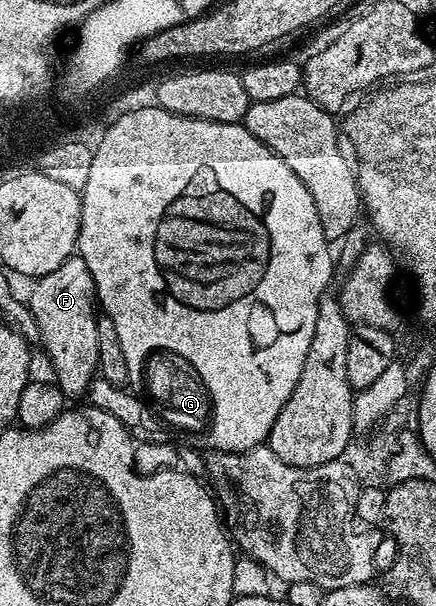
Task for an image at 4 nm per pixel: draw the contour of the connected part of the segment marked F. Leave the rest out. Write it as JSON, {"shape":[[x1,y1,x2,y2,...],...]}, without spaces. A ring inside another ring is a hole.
{"shape":[[78,256,68,258,54,272,35,279,26,305,38,324,39,343,44,344,48,362,52,365,54,381,66,396,84,394,98,371,98,303,94,276,86,268,86,260]]}

